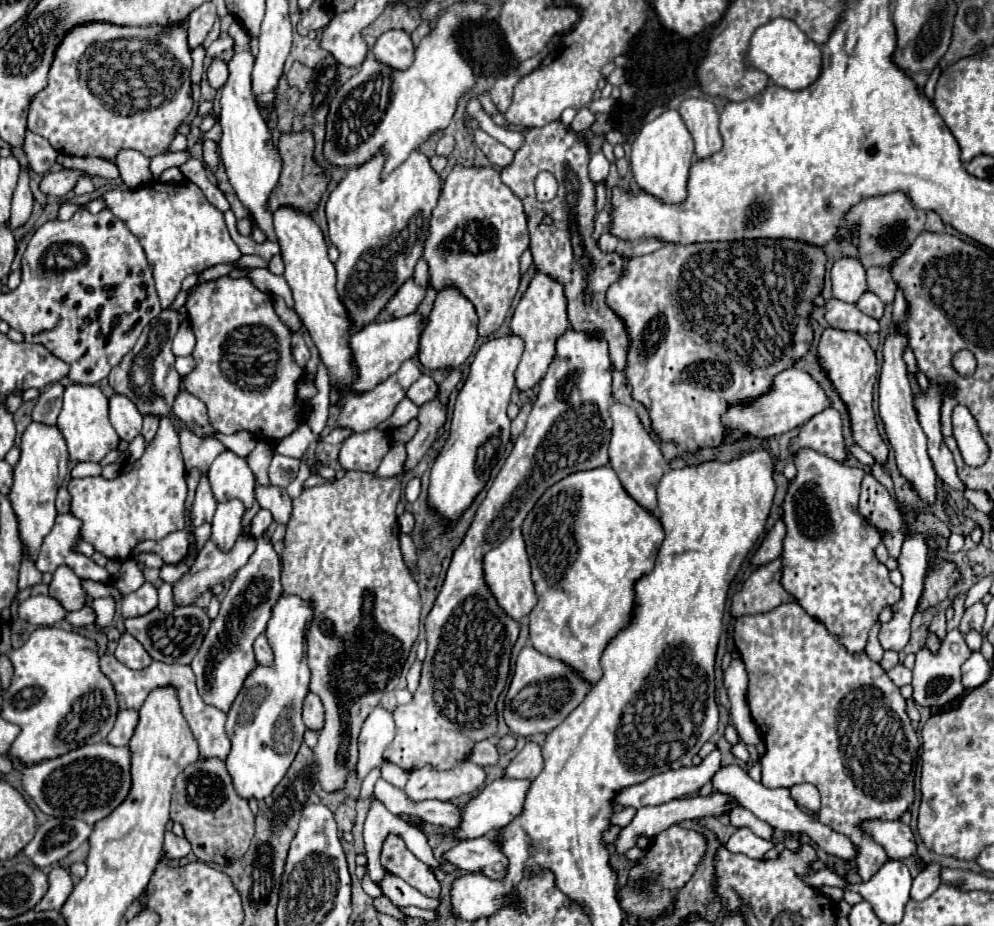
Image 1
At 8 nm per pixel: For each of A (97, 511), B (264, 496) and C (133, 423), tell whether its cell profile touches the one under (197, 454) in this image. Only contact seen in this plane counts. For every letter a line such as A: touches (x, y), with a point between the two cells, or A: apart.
A: touches (180, 451)
B: apart
C: apart

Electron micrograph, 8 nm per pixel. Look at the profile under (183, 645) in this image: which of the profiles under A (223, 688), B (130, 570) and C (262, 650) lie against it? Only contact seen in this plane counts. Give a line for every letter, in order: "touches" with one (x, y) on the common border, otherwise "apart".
A: touches (201, 642)
B: apart
C: apart

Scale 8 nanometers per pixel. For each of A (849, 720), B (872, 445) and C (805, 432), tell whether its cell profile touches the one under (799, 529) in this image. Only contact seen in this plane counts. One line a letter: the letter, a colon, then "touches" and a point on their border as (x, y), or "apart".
A: touches (827, 629)
B: apart
C: touches (819, 453)

